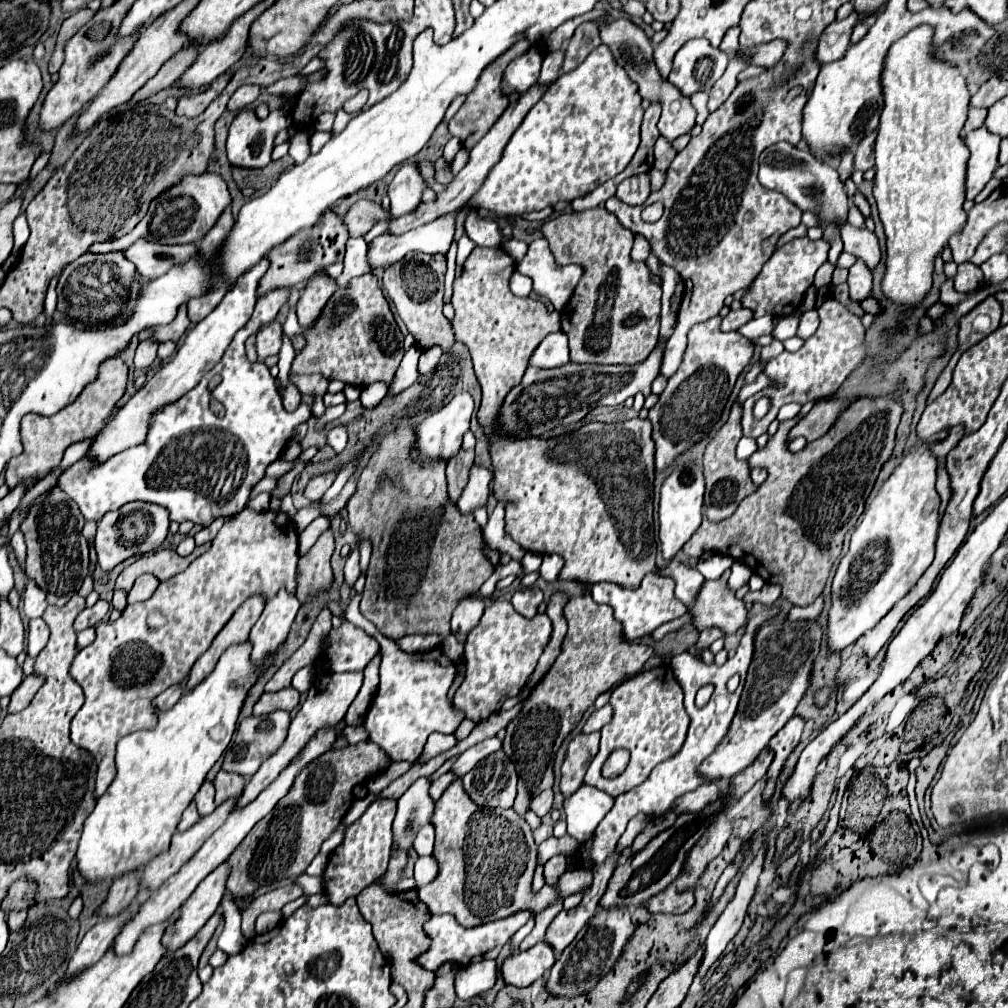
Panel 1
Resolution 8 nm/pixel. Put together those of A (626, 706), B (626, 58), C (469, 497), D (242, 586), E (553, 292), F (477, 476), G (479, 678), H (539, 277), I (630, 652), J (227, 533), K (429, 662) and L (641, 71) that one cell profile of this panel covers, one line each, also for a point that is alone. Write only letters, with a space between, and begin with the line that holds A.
A
B L
C F
D J
E H
G
I
K

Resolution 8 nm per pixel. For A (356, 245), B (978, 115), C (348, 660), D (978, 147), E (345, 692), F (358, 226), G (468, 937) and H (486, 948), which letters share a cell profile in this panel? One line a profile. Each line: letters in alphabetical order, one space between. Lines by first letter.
A
B
C
D
E
F
G H

